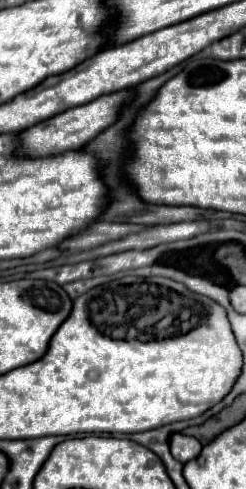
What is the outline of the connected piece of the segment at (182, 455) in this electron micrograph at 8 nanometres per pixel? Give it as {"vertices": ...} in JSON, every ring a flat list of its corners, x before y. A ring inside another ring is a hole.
{"vertices":[[175,433,171,437,171,453,181,463,187,463,193,457,197,457,199,451,201,451,201,443,195,437,187,437,187,435,181,435,181,433]]}

